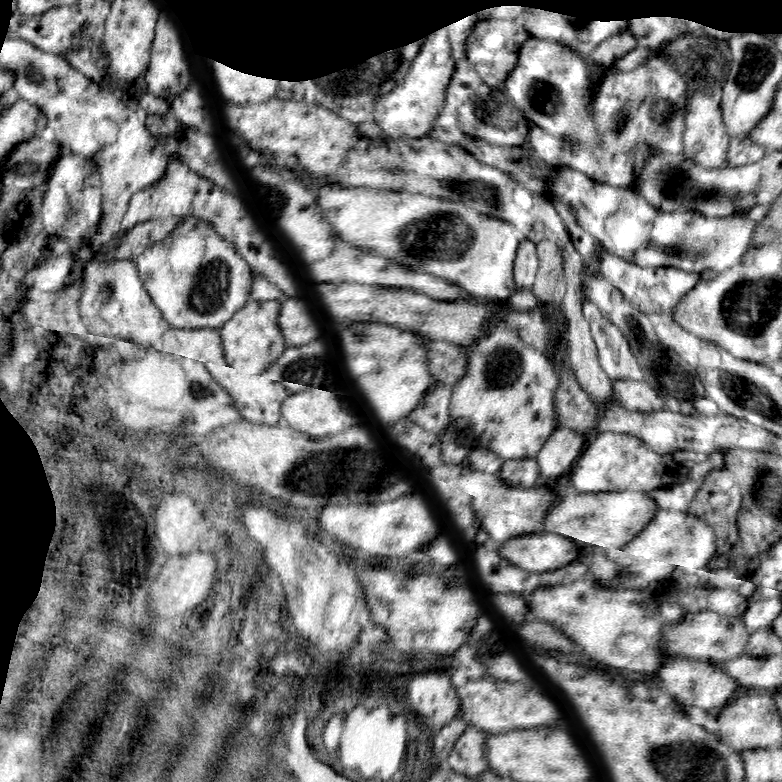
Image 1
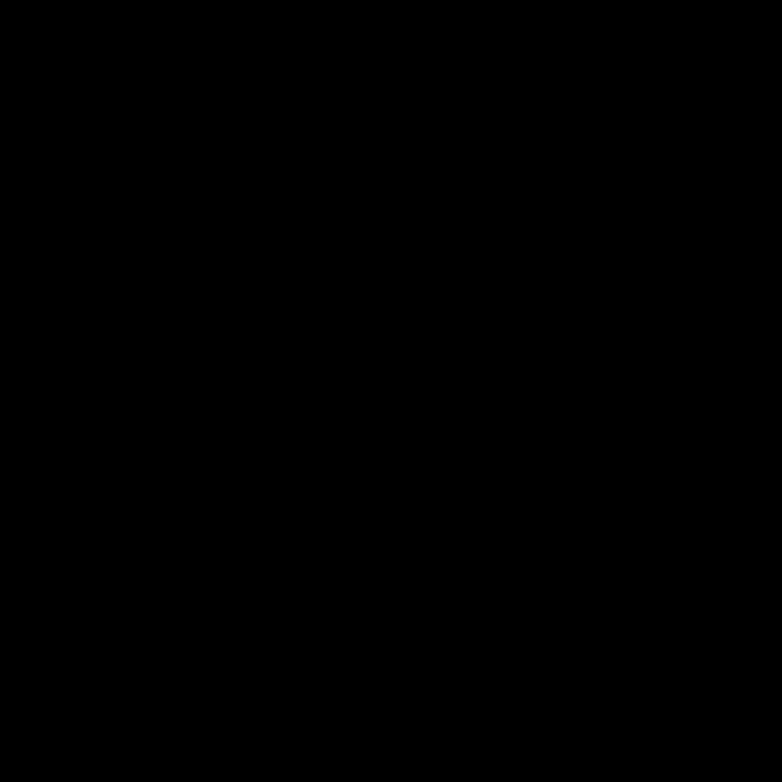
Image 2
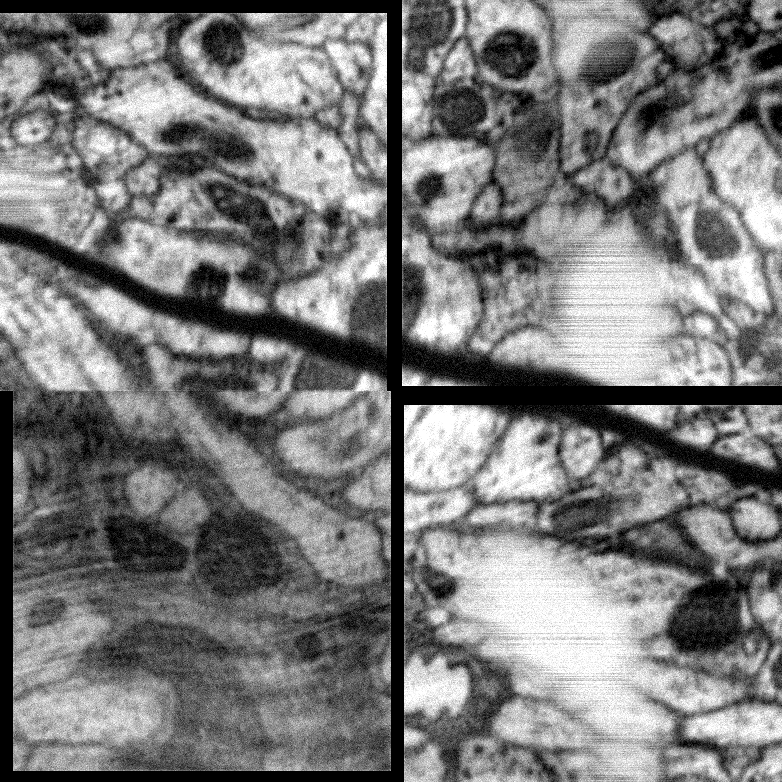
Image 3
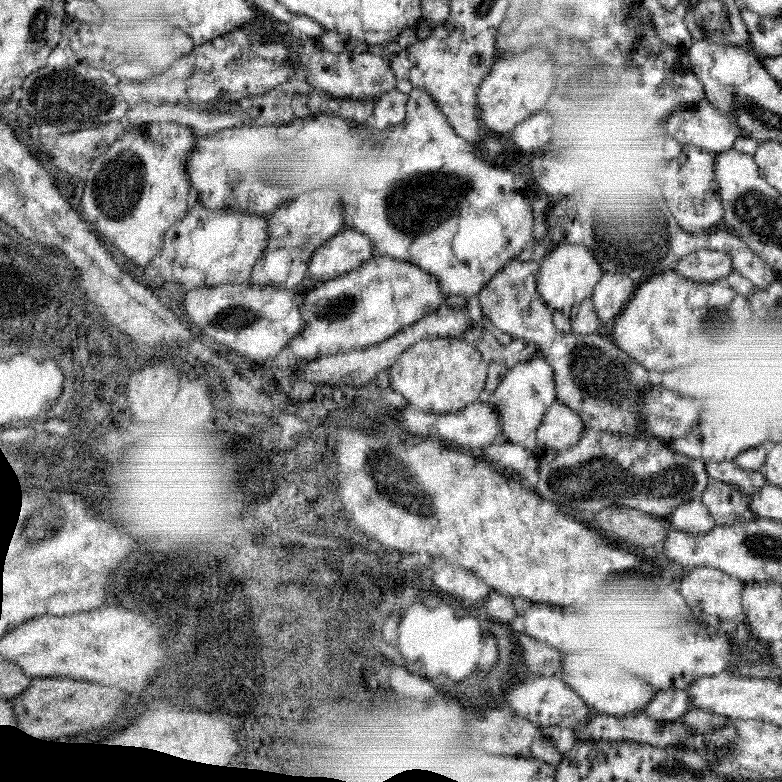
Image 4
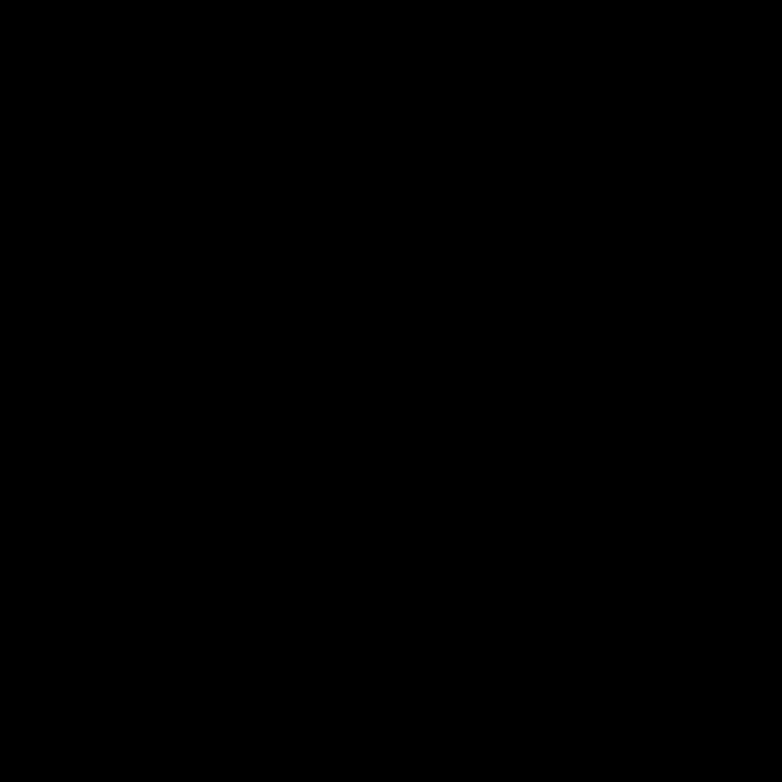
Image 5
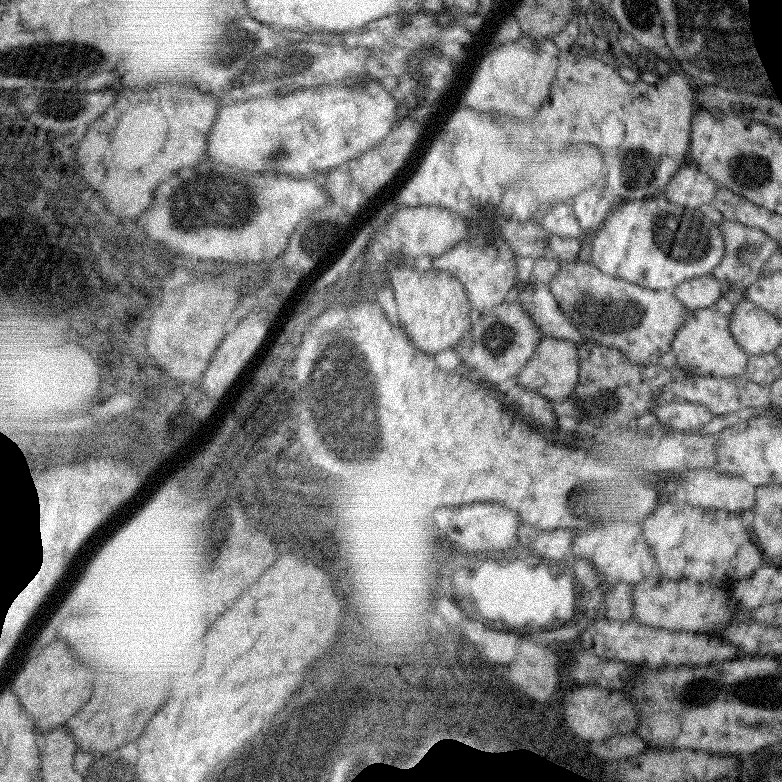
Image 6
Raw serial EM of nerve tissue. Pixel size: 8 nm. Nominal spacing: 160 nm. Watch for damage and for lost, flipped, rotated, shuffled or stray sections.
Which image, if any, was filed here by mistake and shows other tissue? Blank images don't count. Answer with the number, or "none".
none

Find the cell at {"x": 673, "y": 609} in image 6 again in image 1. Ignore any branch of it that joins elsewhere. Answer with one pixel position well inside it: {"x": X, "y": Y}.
{"x": 531, "y": 755}

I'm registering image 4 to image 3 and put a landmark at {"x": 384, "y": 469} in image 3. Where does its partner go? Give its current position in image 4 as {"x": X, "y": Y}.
{"x": 375, "y": 408}

